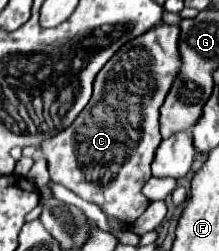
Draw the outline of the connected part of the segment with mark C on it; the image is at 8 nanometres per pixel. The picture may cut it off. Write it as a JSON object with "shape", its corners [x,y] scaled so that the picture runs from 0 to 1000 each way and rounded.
{"shape":[[[731,92],[676,131],[557,179],[548,203],[438,299],[429,371],[411,410],[393,418],[393,442],[374,442],[374,458],[356,458],[356,474],[301,522],[192,570],[192,610],[219,633],[228,713],[247,729],[283,729],[356,785],[384,785],[393,801],[457,817],[484,857],[530,865],[575,896],[621,880],[639,849],[685,813],[685,801],[648,777],[648,745],[685,713],[685,649],[703,633],[703,602],[740,562],[721,522],[731,426],[831,259],[813,203],[813,147],[822,147],[813,100]]]}

